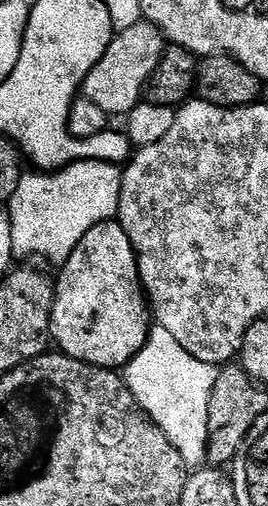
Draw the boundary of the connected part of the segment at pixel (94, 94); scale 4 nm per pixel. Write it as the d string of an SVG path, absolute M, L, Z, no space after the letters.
M143 20L119 31L106 48L102 60L90 68L82 87L82 97L98 104L109 116L126 116L145 97L146 87L162 61L166 49L164 34Z

